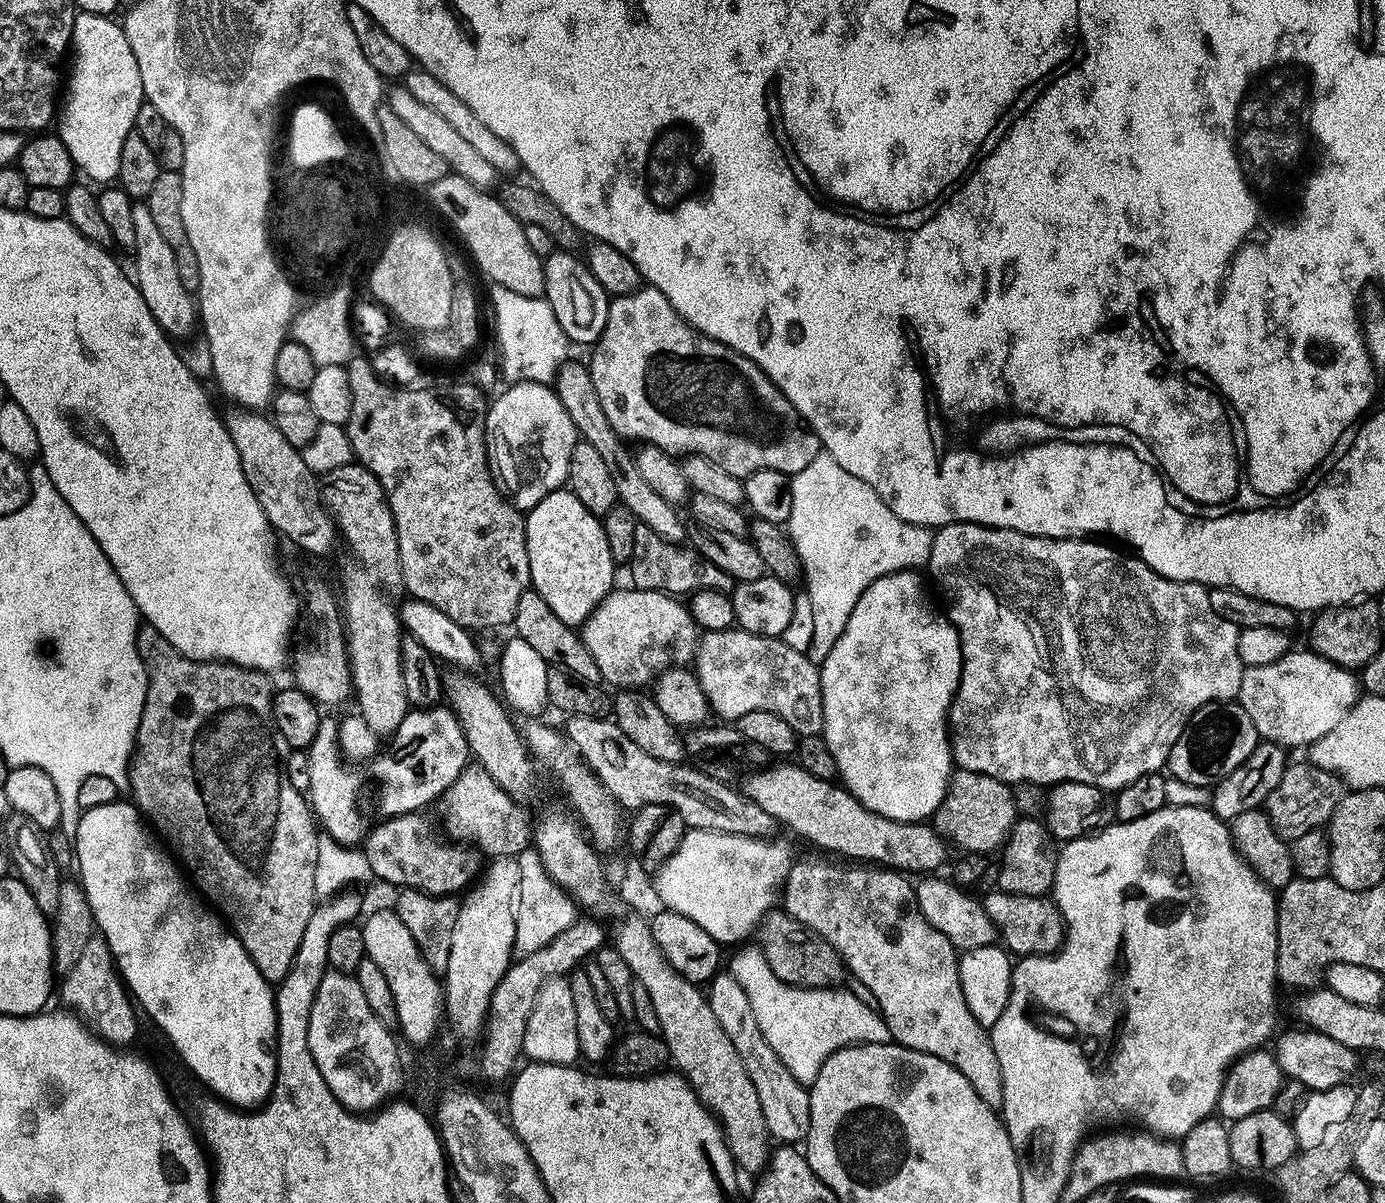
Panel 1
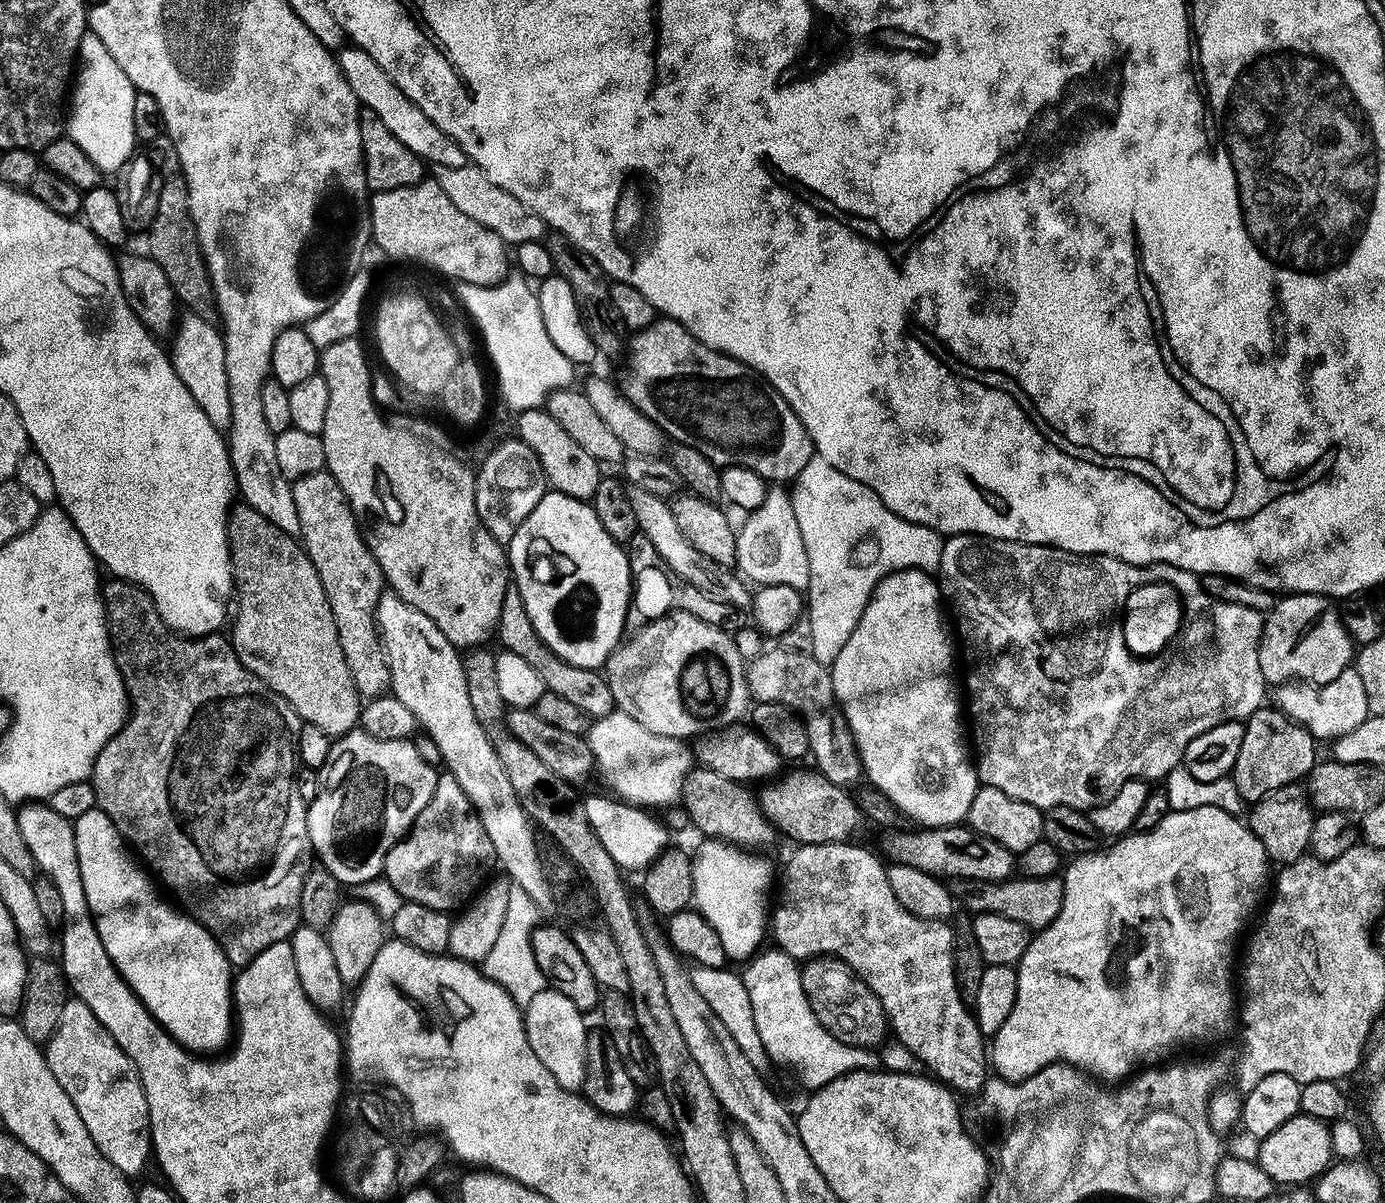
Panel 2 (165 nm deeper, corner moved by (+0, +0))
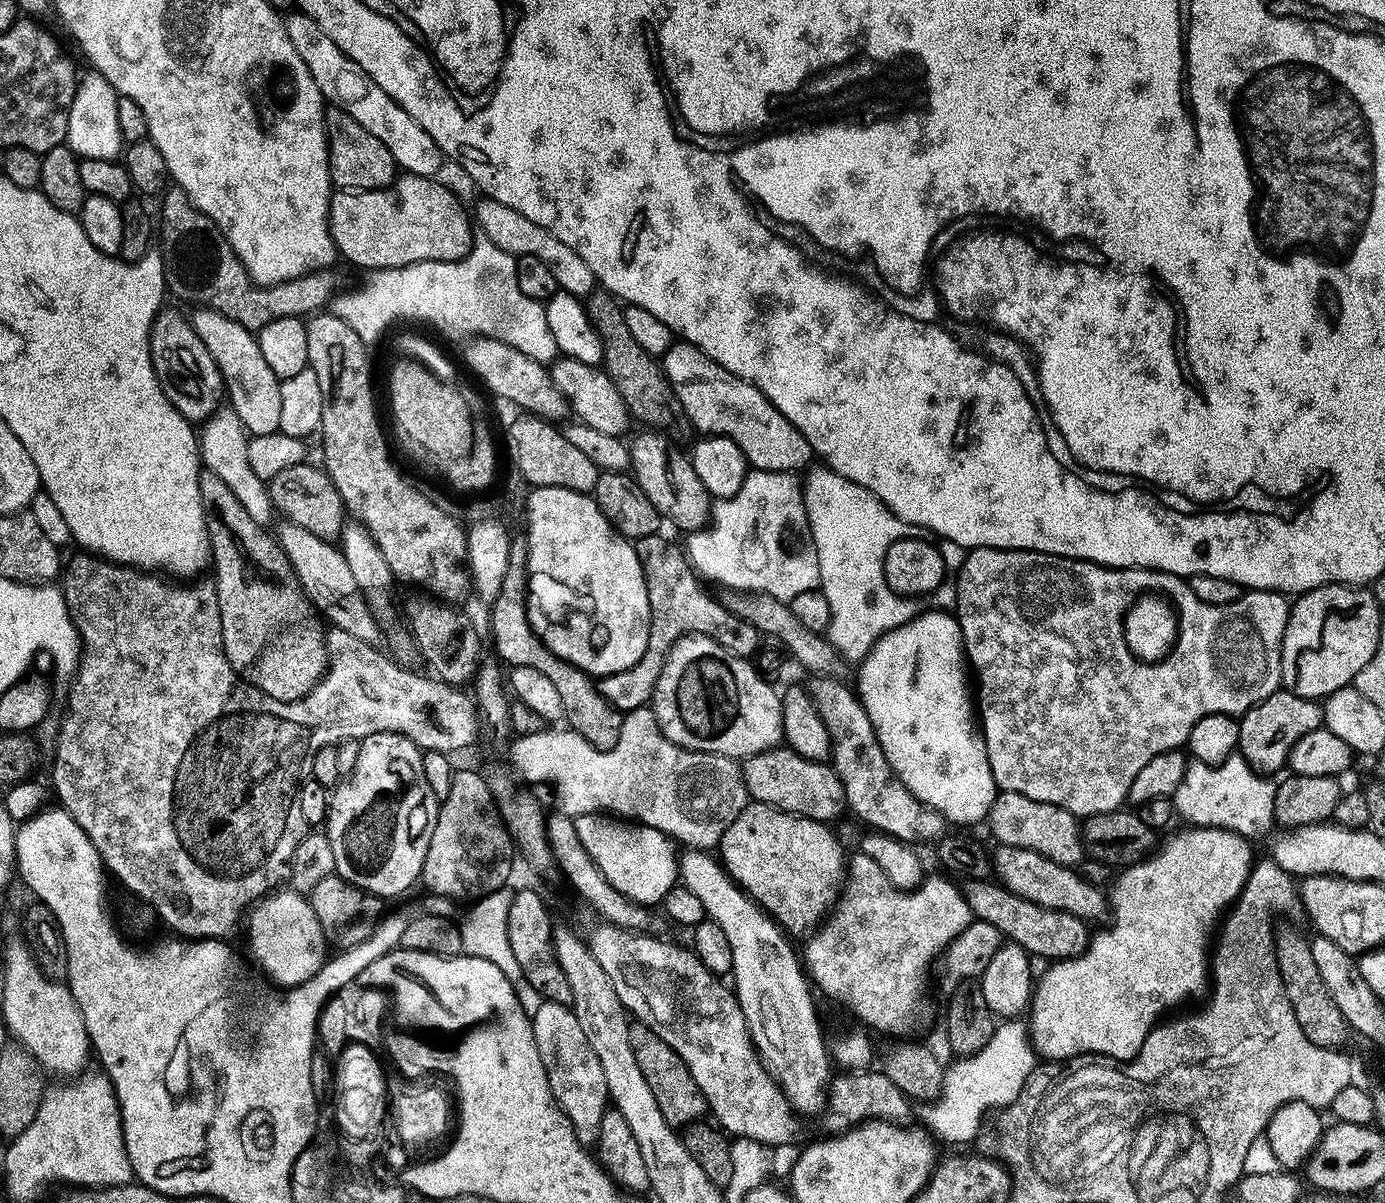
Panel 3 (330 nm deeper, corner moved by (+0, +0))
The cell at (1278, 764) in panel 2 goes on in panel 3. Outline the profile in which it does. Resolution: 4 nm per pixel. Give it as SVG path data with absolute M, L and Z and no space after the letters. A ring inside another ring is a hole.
M1277 690L1261 704L1255 704L1250 711L1239 717L1239 755L1250 767L1261 774L1273 774L1288 764L1292 747L1303 736L1311 737L1312 731L1322 724L1322 708L1317 701L1307 700L1287 690Z

